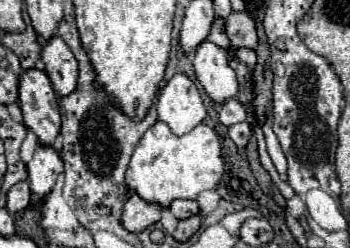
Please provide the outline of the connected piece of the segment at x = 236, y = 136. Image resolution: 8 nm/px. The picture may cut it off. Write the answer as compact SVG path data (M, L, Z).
M240 122L238 126L230 126L228 128L228 136L238 146L238 150L244 150L246 144L248 144L248 138L250 138L250 126L248 126L248 122Z

